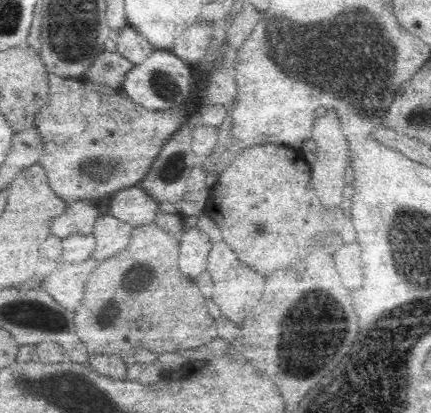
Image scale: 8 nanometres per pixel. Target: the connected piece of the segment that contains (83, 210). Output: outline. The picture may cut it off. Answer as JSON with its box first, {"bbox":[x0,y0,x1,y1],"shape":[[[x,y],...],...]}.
{"bbox":[51,200,99,238],"shape":[[[89,200],[71,202],[65,214],[57,216],[51,222],[51,234],[59,238],[65,238],[69,234],[91,234],[99,217],[99,208],[95,208]]]}

